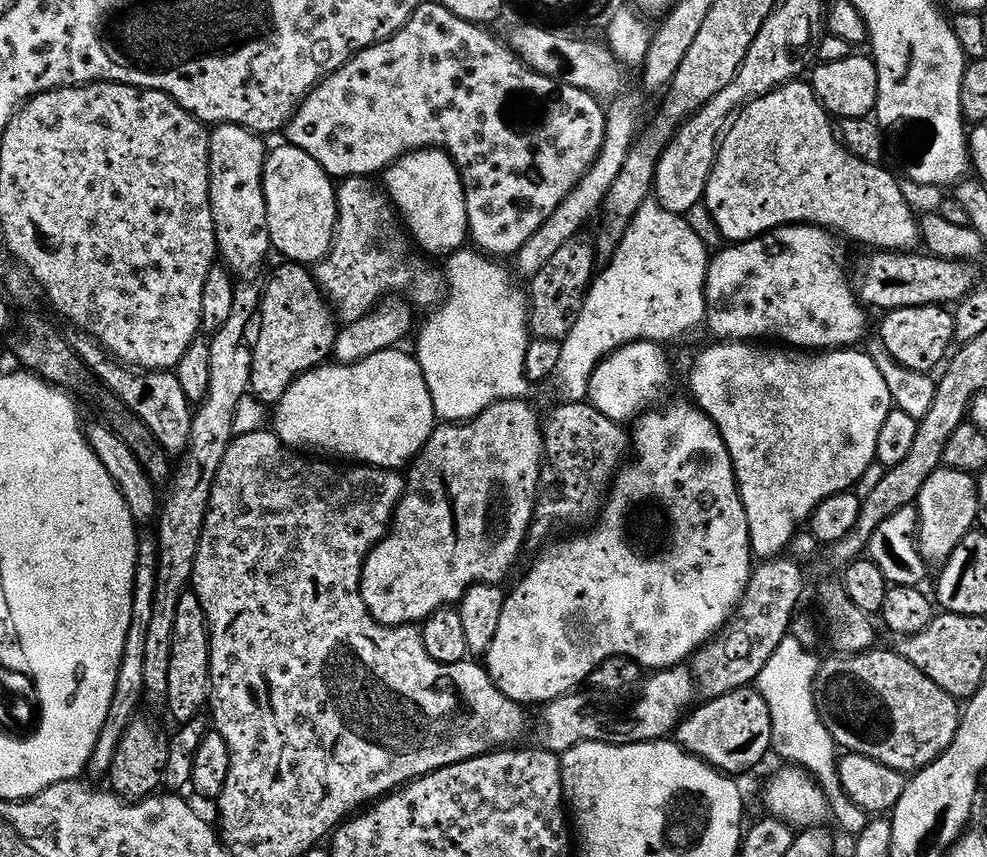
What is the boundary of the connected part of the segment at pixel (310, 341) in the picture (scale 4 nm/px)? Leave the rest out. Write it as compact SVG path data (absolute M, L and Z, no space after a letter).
M284 262L281 265L281 268L273 270L268 285L263 285L262 299L258 304L258 321L261 324L261 330L255 333L252 348L251 391L257 392L260 396L272 396L272 398L279 398L282 390L286 390L301 372L327 361L338 344L336 341L338 320L334 315L333 305L326 299L317 277L303 264Z

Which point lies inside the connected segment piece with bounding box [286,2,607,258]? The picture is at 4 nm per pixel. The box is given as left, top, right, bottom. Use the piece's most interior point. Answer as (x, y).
(439, 81)

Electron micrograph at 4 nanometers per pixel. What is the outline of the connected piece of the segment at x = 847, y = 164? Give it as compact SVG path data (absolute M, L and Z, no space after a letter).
M783 83L749 100L750 110L727 125L718 145L722 156L713 162L702 201L717 230L728 239L725 241L743 242L763 237L789 222L809 222L830 230L838 228L854 240L873 244L876 250L908 250L918 240L918 216L912 213L899 182L879 163L861 160L849 152L838 139L833 117L820 104L811 83L798 83Z

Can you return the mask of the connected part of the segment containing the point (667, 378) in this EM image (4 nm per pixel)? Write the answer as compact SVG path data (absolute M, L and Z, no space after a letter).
M636 338L609 351L592 371L588 393L602 406L621 414L630 414L628 412L660 399L663 388L672 380L672 360L660 344L663 343L652 338Z

